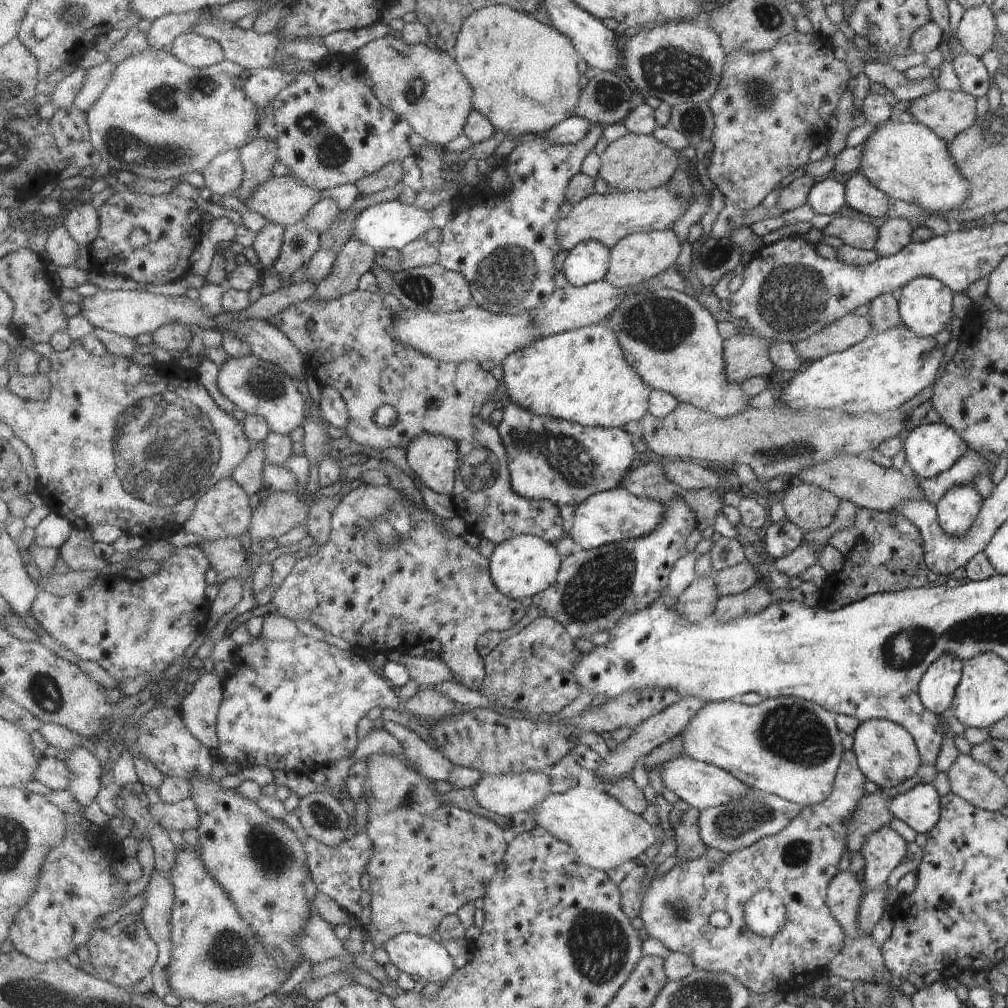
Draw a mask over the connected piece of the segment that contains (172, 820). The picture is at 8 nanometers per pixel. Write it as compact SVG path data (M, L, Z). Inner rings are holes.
M193 798L183 800L181 803L162 803L150 805L151 815L167 831L184 830L197 831L200 826L200 811Z

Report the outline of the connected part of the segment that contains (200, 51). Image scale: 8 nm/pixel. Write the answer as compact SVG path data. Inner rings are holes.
M199 33L181 34L170 44L169 50L184 64L199 69L217 65L225 60L221 44Z

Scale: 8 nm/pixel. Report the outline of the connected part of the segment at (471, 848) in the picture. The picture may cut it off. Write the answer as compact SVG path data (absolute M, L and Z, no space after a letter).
M406 752L401 755L393 755L392 753L375 754L366 758L367 774L365 776L363 792L366 804L368 805L368 824L366 827L367 837L373 844L372 856L370 857L366 873L370 877L370 888L372 901L370 923L364 929L369 941L375 949L384 949L393 938L403 935L405 933L416 933L423 937L429 937L435 930L440 928L444 923L444 919L450 915L457 915L459 910L467 904L477 902L479 898L484 899L487 895L489 886L492 884L494 877L499 871L500 865L505 861L508 845L510 844L510 836L507 832L500 828L495 821L487 817L481 817L459 809L455 805L444 803L442 796L435 790L433 780L427 779L421 775L411 764L408 764L408 759L405 756Z

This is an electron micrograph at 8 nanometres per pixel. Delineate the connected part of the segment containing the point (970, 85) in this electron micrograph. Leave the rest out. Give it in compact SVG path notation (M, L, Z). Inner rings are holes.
M961 53L953 58L951 64L952 72L956 75L956 80L963 93L969 94L975 99L986 96L990 87L989 76L980 58L968 53Z

